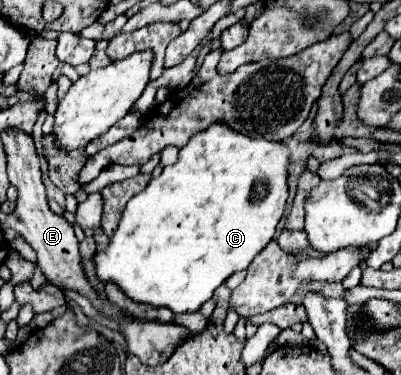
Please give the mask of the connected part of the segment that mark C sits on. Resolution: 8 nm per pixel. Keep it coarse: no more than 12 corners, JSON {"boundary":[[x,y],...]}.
{"boundary":[[224,122],[130,198],[102,282],[196,312],[272,240],[290,148]]}

